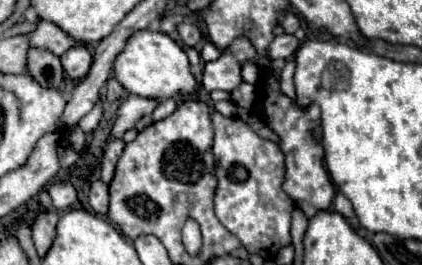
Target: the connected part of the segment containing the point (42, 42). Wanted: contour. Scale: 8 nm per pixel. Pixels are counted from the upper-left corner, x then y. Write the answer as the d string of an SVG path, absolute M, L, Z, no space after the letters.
M39 20L35 30L31 30L27 36L31 48L41 48L53 52L55 56L61 56L67 48L73 46L73 40L63 30L59 30L53 22L45 22L45 20Z

